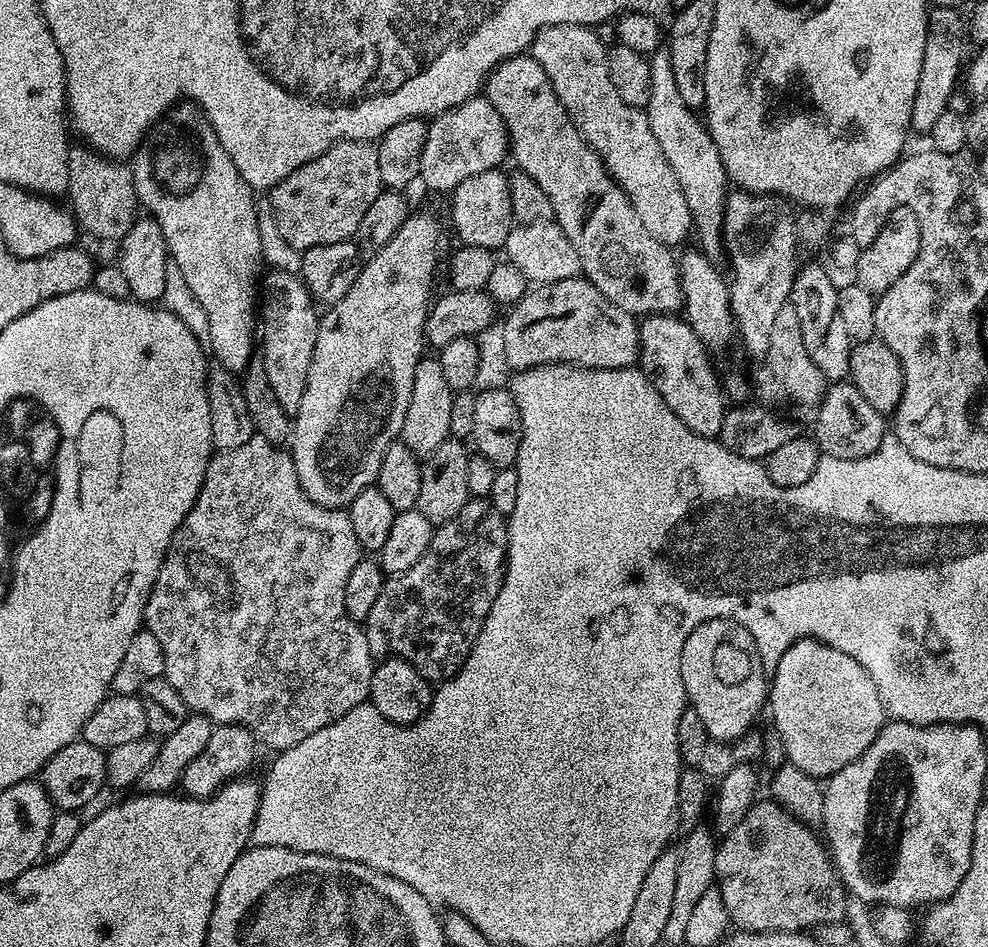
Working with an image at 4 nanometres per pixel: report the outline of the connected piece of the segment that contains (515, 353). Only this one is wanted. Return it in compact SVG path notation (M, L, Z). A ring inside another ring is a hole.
M571 276L562 282L554 282L553 284L541 284L533 287L525 294L517 304L511 305L508 317L504 320L504 360L516 372L525 372L527 368L537 368L543 364L575 364L577 368L601 368L602 370L614 370L615 368L632 368L640 358L640 326L637 317L632 316L626 310L622 310L618 306L614 306L614 302L610 302L610 298L606 298L606 294L602 294L602 290L598 290L598 286L594 286L580 276Z

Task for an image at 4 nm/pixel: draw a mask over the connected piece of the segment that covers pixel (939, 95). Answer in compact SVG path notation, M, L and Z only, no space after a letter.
M935 6L929 7L928 10L928 25L926 26L926 50L922 50L922 74L918 74L918 90L914 90L914 110L910 114L910 122L912 123L911 131L915 132L924 132L924 134L931 133L932 127L934 126L935 120L938 119L944 112L949 111L950 105L948 104L952 100L952 95L956 92L956 84L958 88L958 81L962 76L962 67L966 62L966 55L964 56L964 44L966 45L966 20L961 13L955 8L938 8Z

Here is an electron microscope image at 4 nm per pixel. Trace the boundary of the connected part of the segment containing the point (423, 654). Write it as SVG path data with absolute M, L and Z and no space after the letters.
M487 498L468 499L466 506L462 506L462 510L458 510L458 514L454 514L454 518L450 518L450 522L439 525L439 527L433 531L432 541L426 550L426 554L422 554L422 558L418 558L418 562L414 562L414 566L410 566L410 570L406 570L398 577L385 579L381 593L378 598L375 599L374 606L371 607L369 616L366 617L362 623L364 633L366 634L366 642L370 646L373 657L408 660L429 680L429 682L447 682L451 680L453 674L464 665L464 660L472 652L474 642L478 638L478 634L482 630L486 618L490 614L490 606L494 606L494 598L498 598L498 590L504 581L504 569L507 563L507 519L498 510L494 510L494 506Z

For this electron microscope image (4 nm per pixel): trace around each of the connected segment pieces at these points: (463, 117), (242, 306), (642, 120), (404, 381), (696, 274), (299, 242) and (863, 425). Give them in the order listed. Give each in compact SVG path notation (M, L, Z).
M477 94L466 102L441 112L428 124L418 180L432 192L450 194L462 182L466 182L466 178L499 169L504 156L506 160L509 152L510 141L502 122L502 114L494 110L487 95Z
M191 102L177 103L152 125L131 157L130 167L140 208L158 222L171 263L182 270L182 278L206 310L206 322L210 322L207 343L212 344L215 363L227 372L243 373L254 357L252 343L258 340L258 281L262 276L254 190L238 174L230 154L222 150L203 110Z
M587 24L540 28L532 37L530 55L546 70L554 94L558 94L577 130L584 135L584 141L599 154L606 170L618 182L626 198L630 198L634 210L638 210L642 226L646 226L658 242L669 246L682 243L693 231L690 206L686 206L682 186L678 186L678 178L674 178L674 170L650 130L646 112L626 106L614 82L610 82L608 48L600 40L597 29Z
M413 211L402 222L398 234L386 246L382 246L378 251L371 253L363 261L358 278L350 290L337 304L331 305L327 309L328 313L320 316L318 326L318 342L314 342L314 354L310 358L310 374L306 374L306 390L302 390L302 406L298 406L294 419L291 421L290 451L294 470L298 470L298 482L302 482L302 490L316 504L323 508L342 508L347 509L348 505L362 494L362 490L373 487L378 474L378 466L382 466L382 454L399 437L402 430L402 422L406 418L406 410L410 402L412 393L412 379L414 370L418 362L425 355L426 341L424 338L424 323L428 317L430 301L433 299L432 275L436 272L436 263L440 260L440 220L432 212Z
M693 250L688 252L678 260L680 272L680 286L682 288L682 298L684 306L682 309L683 319L698 334L698 338L703 342L709 353L724 352L731 346L732 340L737 339L736 320L732 317L732 307L730 306L730 294L728 293L729 281L722 273L716 269L717 265L709 260L703 252Z
M338 140L328 147L321 156L298 166L282 182L270 189L272 213L278 222L278 231L282 238L290 242L300 253L314 246L326 246L330 242L352 240L359 233L362 218L366 218L366 210L374 198L382 190L382 174L378 170L378 147L371 140Z
M832 382L824 394L824 401L815 409L816 433L814 439L821 453L825 456L857 460L866 458L878 450L882 438L886 435L884 428L885 413L874 410L862 394L858 394L851 382Z

